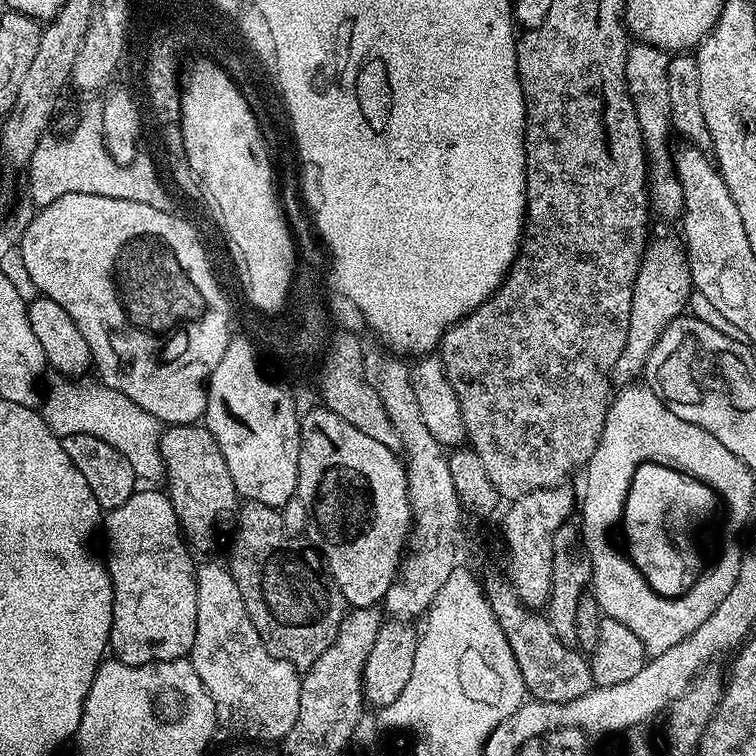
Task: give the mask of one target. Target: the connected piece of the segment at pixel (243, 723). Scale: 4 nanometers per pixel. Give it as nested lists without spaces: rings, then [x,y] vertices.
[[[223,563],[200,564],[196,569],[196,593],[198,594],[198,618],[196,633],[190,659],[202,686],[216,704],[216,723],[228,736],[237,736],[240,742],[268,742],[264,740],[283,741],[298,718],[298,698],[300,697],[301,673],[297,668],[274,658],[266,650],[250,614],[246,614],[246,602],[242,602],[242,593],[238,591],[238,582],[234,582],[231,572]]]

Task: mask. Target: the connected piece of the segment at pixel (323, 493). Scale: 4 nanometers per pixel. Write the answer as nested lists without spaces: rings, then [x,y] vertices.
[[[315,407],[310,409],[305,416],[303,413],[300,420],[300,453],[298,454],[296,495],[300,497],[302,506],[306,506],[306,518],[308,519],[306,536],[312,547],[320,553],[328,575],[331,576],[332,581],[336,583],[338,590],[344,596],[345,605],[352,608],[371,608],[379,605],[390,590],[390,586],[397,583],[400,566],[406,555],[406,545],[410,540],[410,529],[413,522],[412,507],[408,501],[408,475],[404,470],[401,457],[393,449],[382,446],[382,442],[374,442],[374,438],[362,434],[362,430],[350,426],[350,422],[338,418],[338,414],[334,414],[328,408]]]

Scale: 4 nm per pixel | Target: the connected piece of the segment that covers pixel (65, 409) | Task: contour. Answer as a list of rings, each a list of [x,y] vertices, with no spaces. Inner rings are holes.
[[[59,374],[47,381],[42,392],[42,415],[46,426],[58,437],[70,434],[94,434],[94,438],[102,438],[102,442],[110,442],[126,462],[134,470],[137,478],[144,482],[164,480],[164,463],[160,453],[160,434],[162,425],[154,414],[142,410],[126,394],[108,388],[99,382],[80,384],[79,379],[61,376]]]

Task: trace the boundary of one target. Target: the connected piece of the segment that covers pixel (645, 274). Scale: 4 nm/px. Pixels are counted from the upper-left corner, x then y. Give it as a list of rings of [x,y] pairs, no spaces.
[[[653,235],[644,249],[644,257],[634,282],[634,294],[630,302],[630,330],[626,334],[626,346],[622,346],[618,362],[614,362],[613,385],[628,386],[643,377],[646,358],[658,342],[662,330],[666,330],[668,323],[677,316],[685,315],[693,295],[692,275],[683,239],[679,235]]]

